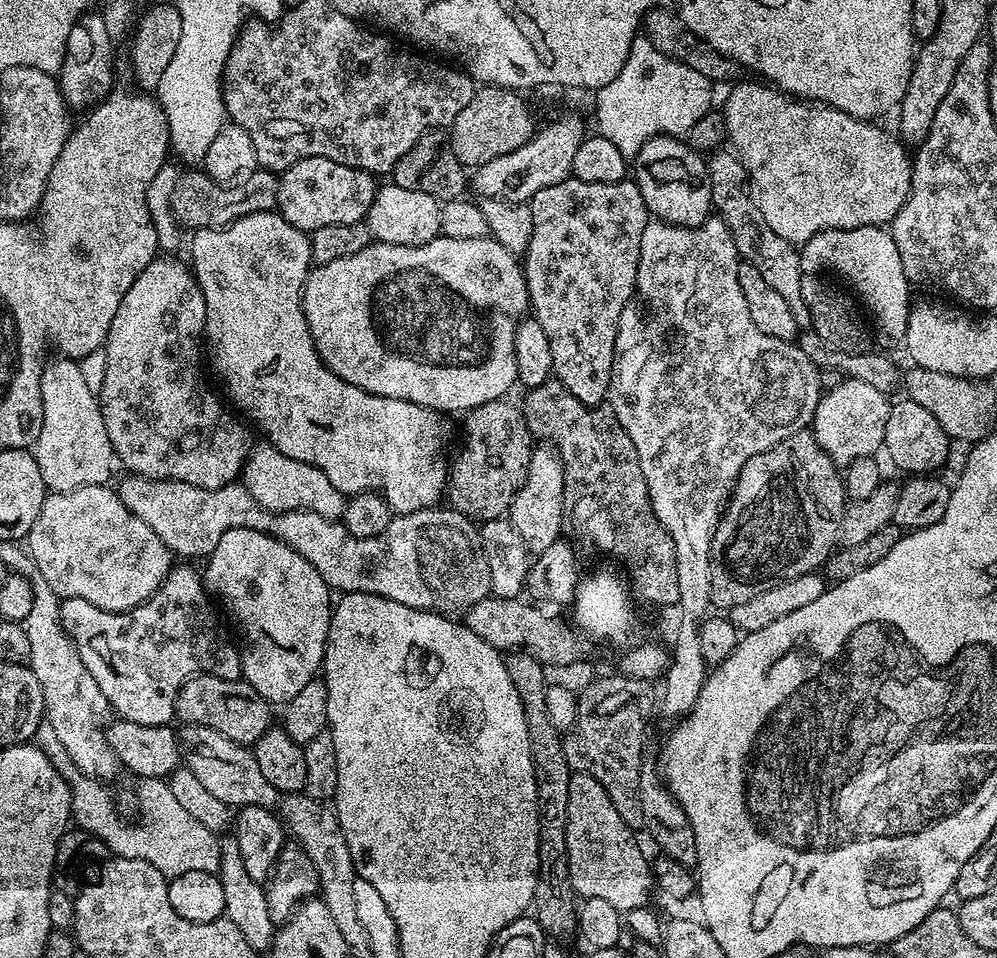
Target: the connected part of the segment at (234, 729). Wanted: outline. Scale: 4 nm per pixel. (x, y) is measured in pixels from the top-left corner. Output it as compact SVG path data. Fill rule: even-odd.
M211 674L192 676L184 683L176 699L177 721L191 726L210 726L210 730L218 730L218 734L226 734L230 742L238 742L245 746L255 745L266 730L273 727L273 705L269 704L254 686L250 686L242 678L239 680L223 680Z

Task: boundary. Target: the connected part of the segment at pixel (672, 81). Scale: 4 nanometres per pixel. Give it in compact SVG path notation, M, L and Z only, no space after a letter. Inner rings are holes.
M637 34L618 78L595 93L599 135L614 142L625 158L635 158L655 136L687 137L690 126L713 107L712 88L713 81L698 74L698 70L666 58L666 54L654 50L647 36Z

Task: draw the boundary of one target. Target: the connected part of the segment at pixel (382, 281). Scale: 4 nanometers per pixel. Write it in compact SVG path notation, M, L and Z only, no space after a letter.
M439 235L422 246L394 246L379 242L367 244L362 250L358 250L358 254L349 254L347 258L337 258L335 262L315 265L308 273L304 291L300 293L300 305L304 308L304 317L314 338L314 346L326 367L348 384L358 386L375 396L409 400L423 408L432 408L445 414L467 414L486 402L505 399L509 395L507 392L512 387L517 387L514 338L516 328L530 308L528 287L524 281L521 261L489 235L482 238L450 238Z

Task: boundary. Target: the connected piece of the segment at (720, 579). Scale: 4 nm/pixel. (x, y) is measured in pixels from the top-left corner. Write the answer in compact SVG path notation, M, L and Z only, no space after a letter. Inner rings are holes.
M811 431L796 432L790 438L770 446L770 450L762 450L762 454L754 454L746 466L738 474L736 483L732 485L730 499L722 512L720 525L712 539L712 557L710 558L710 586L712 587L712 602L717 609L731 610L742 602L750 602L750 598L770 590L770 586L778 586L778 582L786 582L790 578L798 578L807 572L814 572L823 569L828 563L828 557L836 551L840 539L840 523L844 520L846 511L846 493L844 490L844 478L841 469L827 456L818 446L816 437Z

